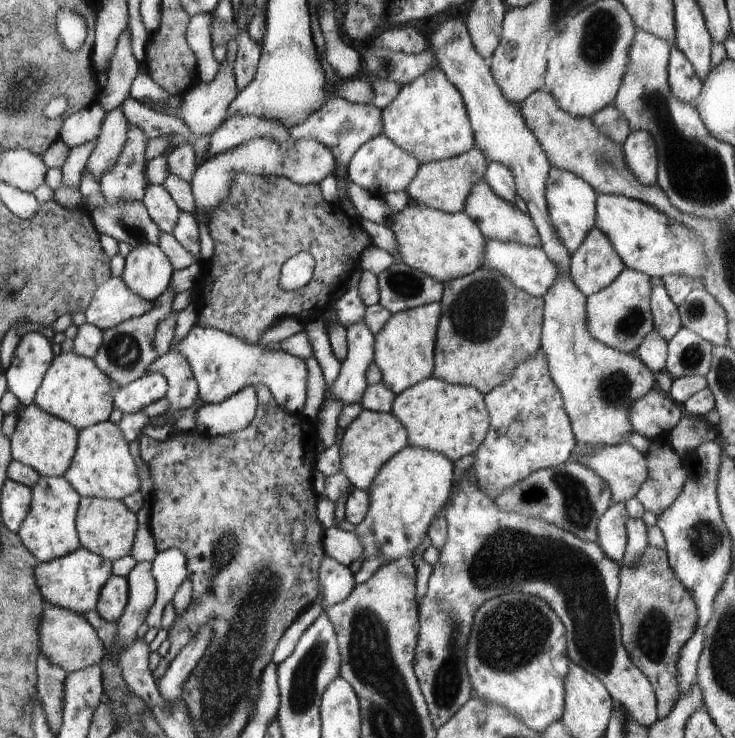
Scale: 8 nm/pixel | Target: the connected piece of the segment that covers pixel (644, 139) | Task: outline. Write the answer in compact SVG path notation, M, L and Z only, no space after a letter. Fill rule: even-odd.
M642 129L630 131L621 144L628 168L646 186L657 184L657 150L653 136Z

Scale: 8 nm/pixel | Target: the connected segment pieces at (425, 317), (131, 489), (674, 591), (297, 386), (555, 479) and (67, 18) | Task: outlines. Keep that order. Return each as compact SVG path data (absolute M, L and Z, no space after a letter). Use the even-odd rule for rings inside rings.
M439 302L394 313L388 317L381 331L375 336L372 364L376 364L380 370L381 383L395 396L433 376L435 338L440 315Z
M104 421L79 431L76 452L63 474L82 497L123 501L140 491L138 469L120 427Z
M649 544L635 565L621 564L615 607L624 648L651 684L657 702L658 720L666 718L678 700L677 656L694 634L697 606L672 572L665 549Z
M198 326L183 338L176 351L187 358L204 405L224 402L243 388L264 385L271 390L280 408L301 417L307 393L307 368L302 359L280 350L245 343L218 329Z
M572 460L533 472L527 479L504 489L494 500L498 510L553 524L585 541L596 543L597 526L611 505L609 488L584 465Z
M62 7L56 12L56 33L66 51L77 51L87 37L86 20L76 10Z

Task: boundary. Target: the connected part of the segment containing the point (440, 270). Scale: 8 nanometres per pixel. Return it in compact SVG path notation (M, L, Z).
M409 204L391 220L397 256L408 266L444 284L472 274L483 266L485 236L466 213L448 214L420 204Z

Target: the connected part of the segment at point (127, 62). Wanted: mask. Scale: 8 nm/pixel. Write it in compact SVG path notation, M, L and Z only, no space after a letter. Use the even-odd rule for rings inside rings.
M130 31L120 34L117 45L112 55L109 71L108 84L100 89L97 103L105 110L117 109L128 98L132 81L138 74L140 63L132 54Z

